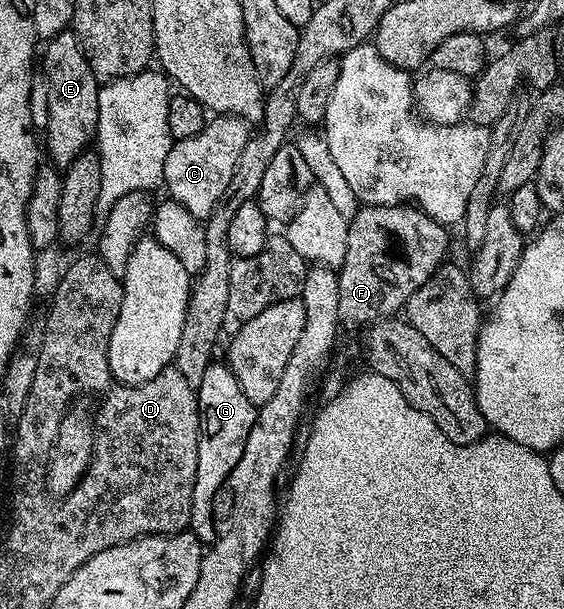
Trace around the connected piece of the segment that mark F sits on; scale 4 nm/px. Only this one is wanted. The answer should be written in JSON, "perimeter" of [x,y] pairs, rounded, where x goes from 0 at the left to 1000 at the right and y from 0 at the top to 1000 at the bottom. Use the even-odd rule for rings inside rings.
{"perimeter":[[[732,333],[640,337],[633,348],[617,358],[617,366],[615,419],[598,448],[601,517],[606,535],[652,537],[677,524],[709,516],[729,484],[736,484],[743,471],[750,471],[768,456],[775,440],[791,427],[798,378]],[[697,396],[711,407],[711,422],[690,422],[690,407],[695,406]]]}

